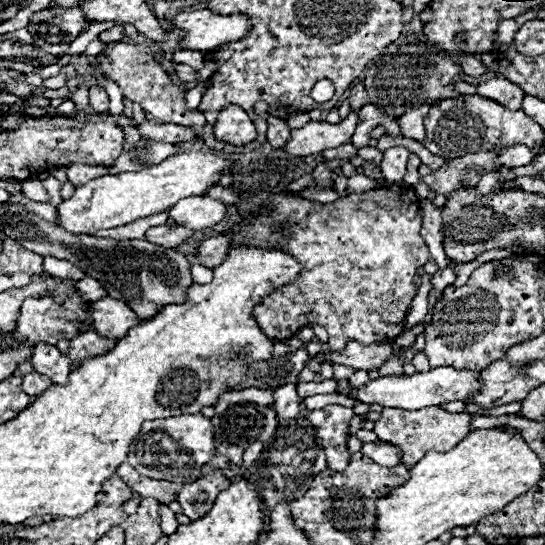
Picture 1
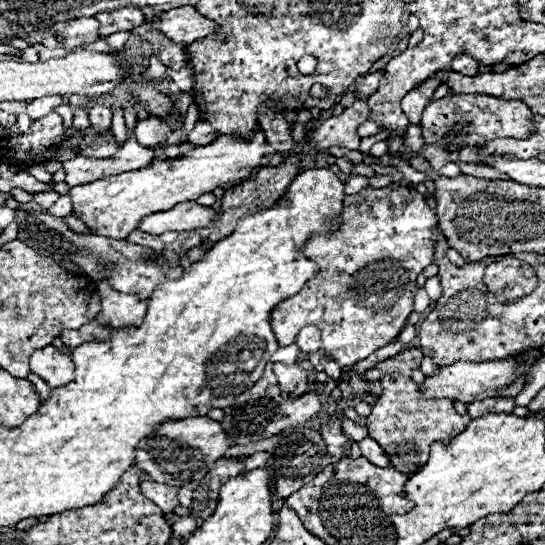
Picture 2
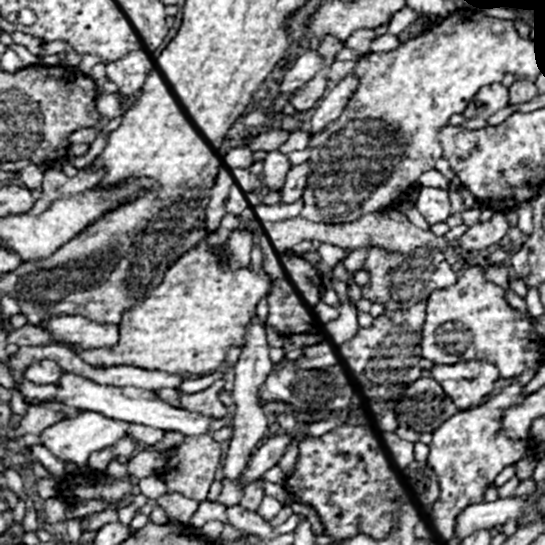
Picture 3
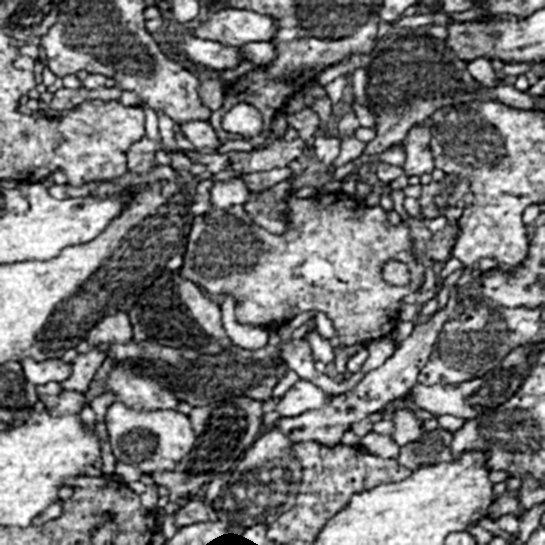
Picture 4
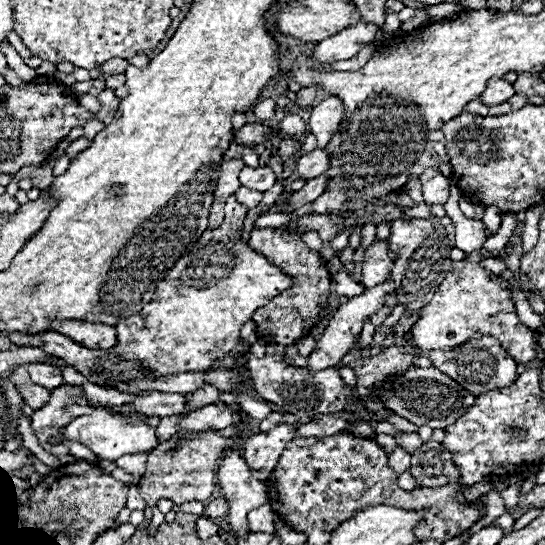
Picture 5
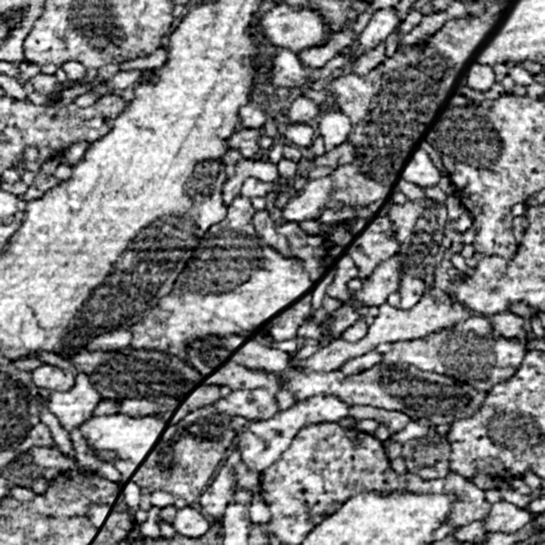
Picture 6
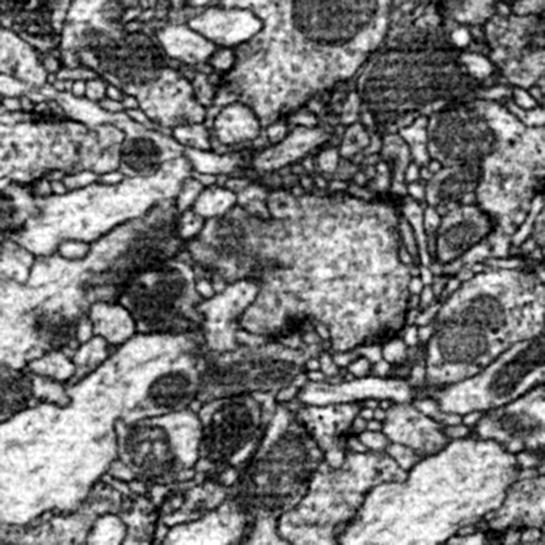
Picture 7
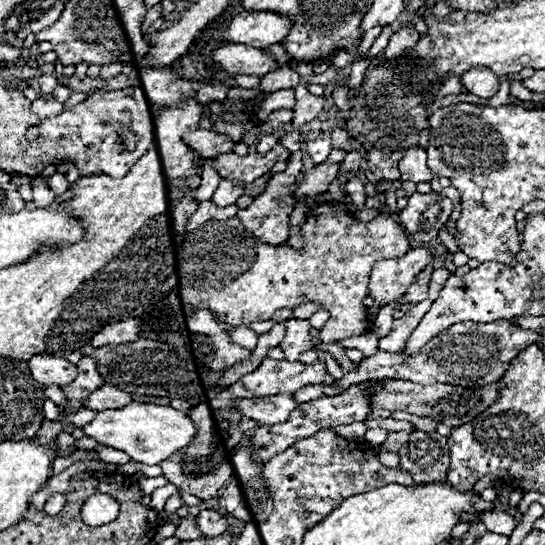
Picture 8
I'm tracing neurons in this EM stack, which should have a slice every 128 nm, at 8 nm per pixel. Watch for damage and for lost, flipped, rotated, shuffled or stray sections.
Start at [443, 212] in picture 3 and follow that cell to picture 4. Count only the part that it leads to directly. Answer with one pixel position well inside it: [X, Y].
[420, 161]

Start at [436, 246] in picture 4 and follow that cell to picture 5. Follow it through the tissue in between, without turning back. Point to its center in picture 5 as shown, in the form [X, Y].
[343, 332]

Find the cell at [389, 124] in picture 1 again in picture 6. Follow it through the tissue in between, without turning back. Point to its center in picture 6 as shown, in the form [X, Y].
[312, 204]

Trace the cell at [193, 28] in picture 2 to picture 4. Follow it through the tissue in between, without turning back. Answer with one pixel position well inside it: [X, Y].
[232, 28]

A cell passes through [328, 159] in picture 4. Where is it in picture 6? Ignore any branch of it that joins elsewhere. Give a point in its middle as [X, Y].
[334, 126]

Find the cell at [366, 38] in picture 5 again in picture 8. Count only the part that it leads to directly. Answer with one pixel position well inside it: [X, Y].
[386, 10]

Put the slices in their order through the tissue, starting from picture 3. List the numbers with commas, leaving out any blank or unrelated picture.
3, 5, 6, 8, 4, 7, 1, 2

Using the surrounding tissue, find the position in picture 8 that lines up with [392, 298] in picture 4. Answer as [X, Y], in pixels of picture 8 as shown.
[384, 300]

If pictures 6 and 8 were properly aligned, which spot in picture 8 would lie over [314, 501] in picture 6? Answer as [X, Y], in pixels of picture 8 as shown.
[314, 507]

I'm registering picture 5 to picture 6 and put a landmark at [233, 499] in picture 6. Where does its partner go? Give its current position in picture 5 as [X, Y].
[239, 504]

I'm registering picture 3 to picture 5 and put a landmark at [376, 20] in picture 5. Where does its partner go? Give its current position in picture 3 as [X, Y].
[371, 23]

